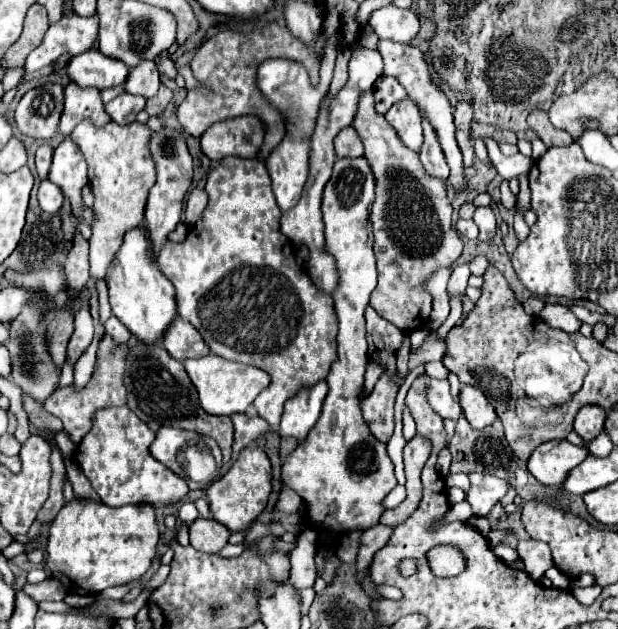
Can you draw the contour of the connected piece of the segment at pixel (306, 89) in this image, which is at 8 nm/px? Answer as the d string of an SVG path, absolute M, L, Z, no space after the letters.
M267 59L259 65L257 71L257 85L261 93L269 99L273 107L277 107L285 119L287 119L287 129L289 137L285 137L267 157L267 169L273 181L273 193L277 199L277 205L281 211L289 211L291 207L297 205L301 197L301 189L307 181L307 159L309 159L309 137L315 127L317 119L317 107L323 97L319 87L311 87L309 75L305 67L297 61L291 59Z

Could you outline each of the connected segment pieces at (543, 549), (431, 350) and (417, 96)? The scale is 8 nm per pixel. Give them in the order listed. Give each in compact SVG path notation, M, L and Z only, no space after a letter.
M527 539L527 541L517 541L517 553L525 565L525 571L537 581L539 577L545 575L547 569L553 567L551 561L551 549L549 545L535 541L535 539Z
M431 331L431 335L423 341L421 349L417 349L417 353L411 353L407 373L411 373L417 365L423 365L427 361L441 361L443 355L445 355L445 339L439 339L437 331Z
M379 41L379 53L381 53L383 61L385 61L385 75L395 77L407 89L409 99L413 99L425 111L427 119L435 127L439 143L443 147L443 153L447 157L449 167L451 167L449 181L453 183L453 187L457 191L463 191L463 187L465 187L465 181L463 181L463 161L461 161L461 151L459 151L457 141L455 141L453 109L451 109L445 93L439 91L435 85L431 85L431 81L429 81L429 69L427 69L427 63L423 59L423 53L417 47L409 47L409 45L401 45L401 43L393 43L393 41Z

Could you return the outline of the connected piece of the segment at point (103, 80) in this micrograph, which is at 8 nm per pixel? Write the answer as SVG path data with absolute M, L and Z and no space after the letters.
M89 49L81 55L71 57L67 73L71 81L75 81L81 87L107 89L123 83L129 73L129 67L123 61L105 57L99 49Z

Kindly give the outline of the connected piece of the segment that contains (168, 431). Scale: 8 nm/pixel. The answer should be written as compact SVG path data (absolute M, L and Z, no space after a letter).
M161 427L157 431L157 437L151 443L149 451L157 461L161 461L165 467L173 469L179 477L183 477L187 481L189 489L203 489L219 477L219 467L217 467L217 461L213 457L215 453L219 453L215 441L211 437L199 435L195 431L183 431L183 429L175 429L175 427Z

